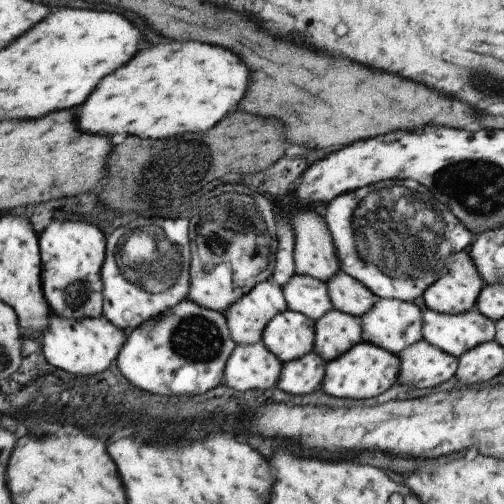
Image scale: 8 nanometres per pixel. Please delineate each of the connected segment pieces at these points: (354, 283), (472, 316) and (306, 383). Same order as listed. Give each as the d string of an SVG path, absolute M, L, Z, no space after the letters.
M341 268L326 284L333 308L347 315L362 318L380 300L377 294Z
M476 306L455 315L428 308L422 314L423 339L456 358L479 344L495 340L495 321L484 316Z
M314 351L283 364L278 388L288 394L310 394L320 389L327 362Z

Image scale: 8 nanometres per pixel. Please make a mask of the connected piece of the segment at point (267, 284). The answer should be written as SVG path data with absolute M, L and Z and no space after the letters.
M272 279L257 284L224 312L232 340L237 345L260 343L269 321L286 308L278 283Z

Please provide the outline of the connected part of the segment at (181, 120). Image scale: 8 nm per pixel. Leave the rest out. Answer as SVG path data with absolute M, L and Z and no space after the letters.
M160 42L100 80L96 92L78 108L78 128L88 134L128 134L166 140L174 134L206 132L230 114L252 82L250 70L232 52L202 42Z

